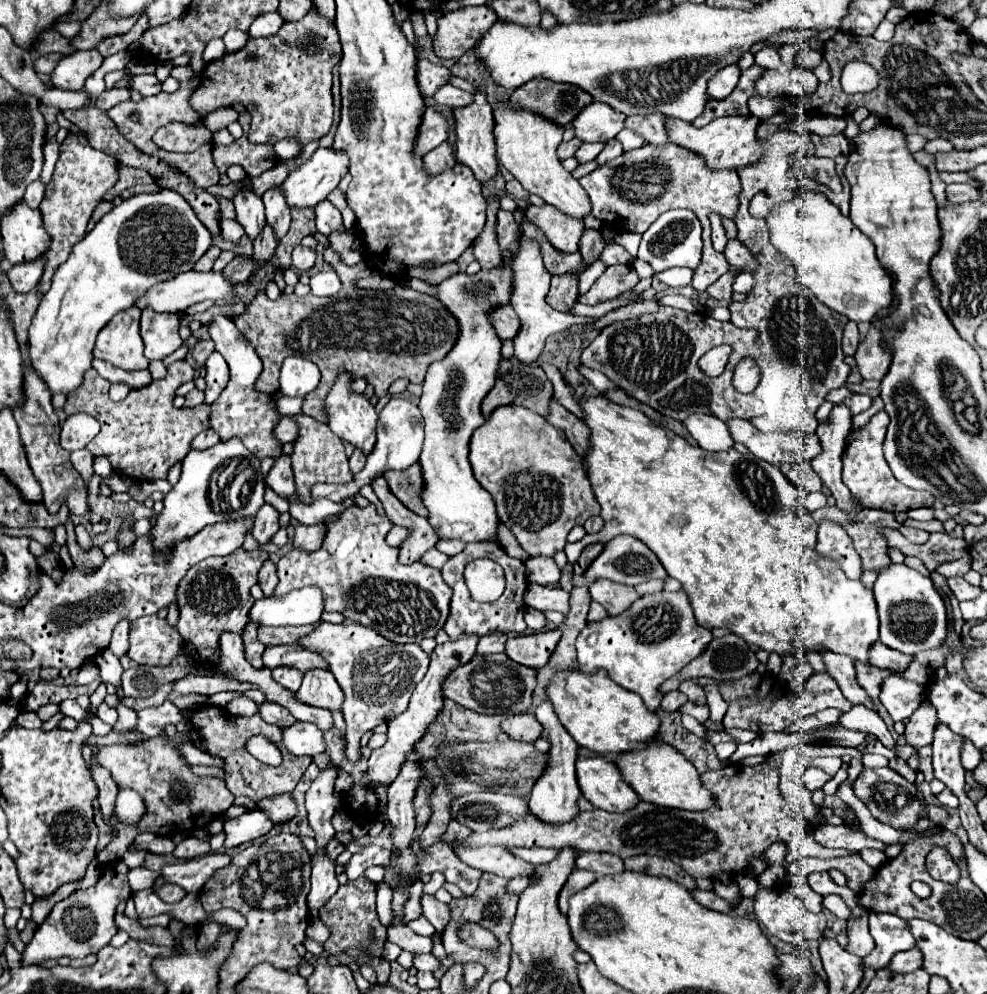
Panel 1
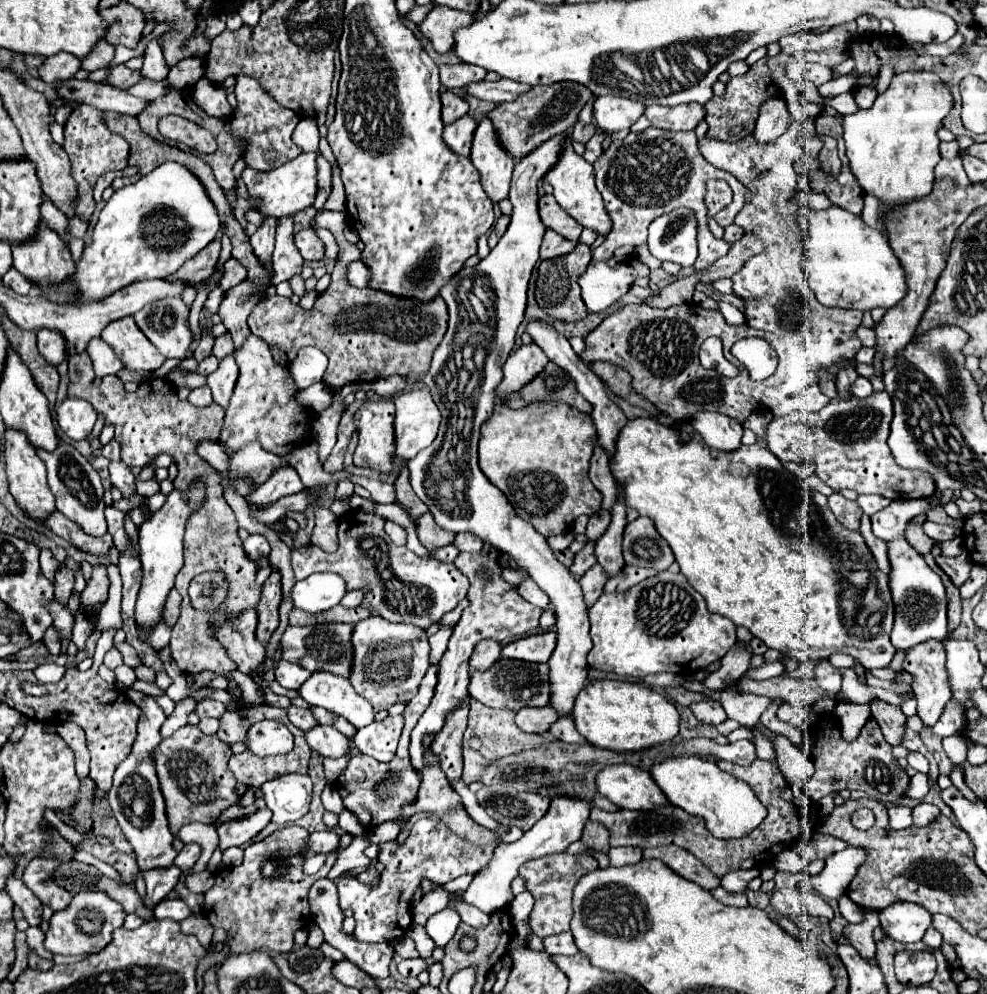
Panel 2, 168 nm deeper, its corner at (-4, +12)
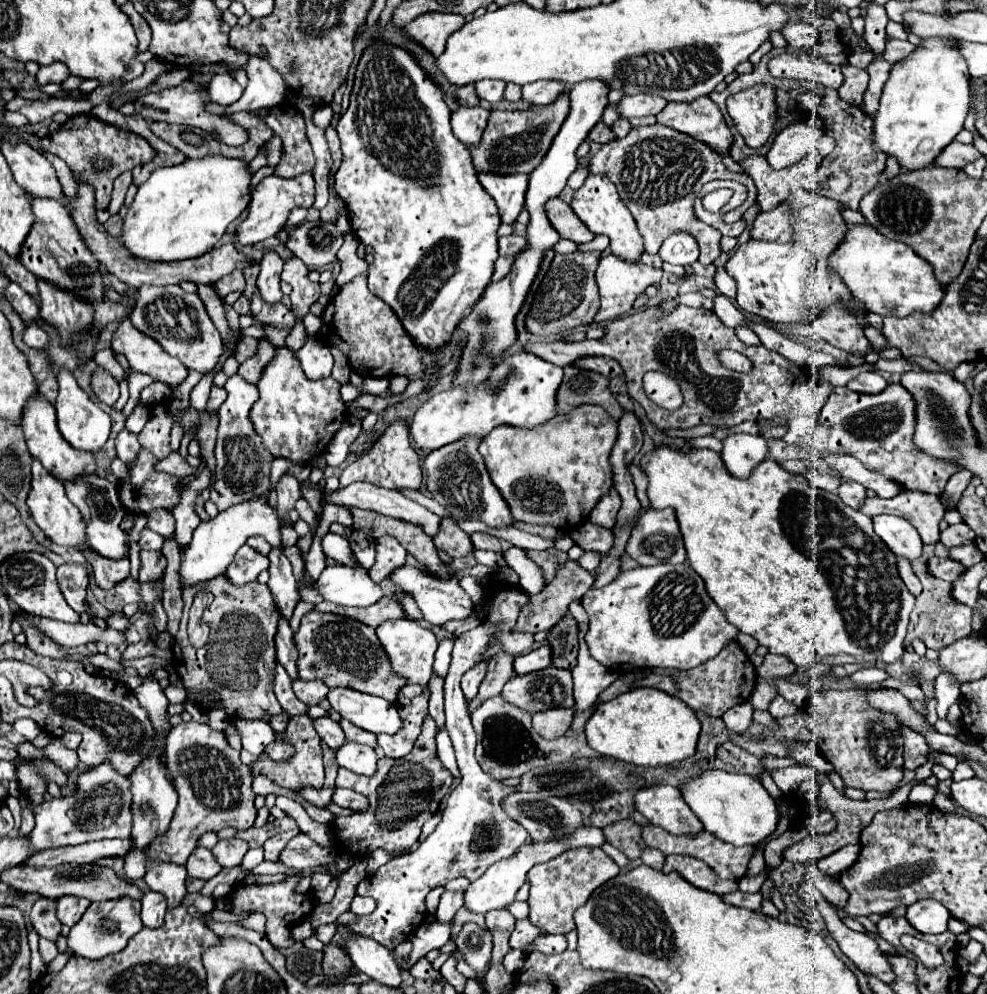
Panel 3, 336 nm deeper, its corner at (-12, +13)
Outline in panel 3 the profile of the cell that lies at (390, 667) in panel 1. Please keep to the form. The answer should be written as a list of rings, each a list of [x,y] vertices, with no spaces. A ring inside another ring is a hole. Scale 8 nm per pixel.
[[[400,619],[400,621],[384,621],[378,629],[376,629],[382,647],[386,649],[390,661],[392,661],[392,669],[406,677],[408,683],[420,683],[426,685],[430,675],[432,675],[432,663],[434,663],[434,653],[438,649],[438,639],[436,635],[430,631],[430,627],[424,627],[418,621],[410,621],[410,619]]]

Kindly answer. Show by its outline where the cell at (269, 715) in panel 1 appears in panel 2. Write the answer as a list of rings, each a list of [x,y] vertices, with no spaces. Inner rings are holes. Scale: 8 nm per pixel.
[[[290,706],[286,712],[288,712],[290,722],[292,722],[294,726],[298,726],[300,730],[308,730],[308,728],[312,728],[312,726],[316,726],[316,724],[318,724],[318,722],[314,720],[312,712],[310,712],[310,710],[306,710],[306,708]]]

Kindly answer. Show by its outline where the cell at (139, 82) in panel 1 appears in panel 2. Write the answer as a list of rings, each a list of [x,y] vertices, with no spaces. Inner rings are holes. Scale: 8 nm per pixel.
[[[122,64],[122,66],[114,66],[114,68],[110,70],[110,76],[106,78],[106,84],[112,84],[112,86],[124,90],[124,88],[128,88],[128,86],[138,84],[140,80],[144,80],[140,72],[132,72],[130,68],[126,68],[126,66]]]

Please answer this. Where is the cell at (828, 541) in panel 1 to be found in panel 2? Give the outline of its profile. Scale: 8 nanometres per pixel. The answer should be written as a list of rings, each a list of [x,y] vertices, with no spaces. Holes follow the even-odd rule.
[[[832,494],[828,498],[828,506],[830,510],[834,512],[834,516],[838,518],[838,522],[850,530],[850,532],[856,532],[858,526],[860,526],[860,516],[862,516],[862,508],[858,506],[856,500],[846,500],[842,498],[840,494]]]

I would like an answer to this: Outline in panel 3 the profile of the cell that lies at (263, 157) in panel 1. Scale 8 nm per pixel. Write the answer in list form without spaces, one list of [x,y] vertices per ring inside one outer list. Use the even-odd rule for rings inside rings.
[[[276,105],[258,111],[270,129],[282,137],[284,155],[276,165],[276,175],[292,179],[314,169],[314,153],[306,139],[306,125],[302,113],[294,105]]]

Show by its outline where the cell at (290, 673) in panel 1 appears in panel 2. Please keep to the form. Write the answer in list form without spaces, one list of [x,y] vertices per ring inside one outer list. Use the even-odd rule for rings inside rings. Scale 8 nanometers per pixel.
[[[280,660],[276,666],[276,680],[290,690],[298,690],[308,676],[310,672],[306,672],[306,668],[298,668],[298,664],[288,664],[286,660]]]

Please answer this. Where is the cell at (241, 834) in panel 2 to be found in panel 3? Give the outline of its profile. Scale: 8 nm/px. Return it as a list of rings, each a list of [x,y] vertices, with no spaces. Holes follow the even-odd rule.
[[[224,839],[224,841],[218,841],[212,849],[216,861],[222,865],[222,867],[238,867],[244,859],[248,851],[248,843],[242,841],[242,839]]]

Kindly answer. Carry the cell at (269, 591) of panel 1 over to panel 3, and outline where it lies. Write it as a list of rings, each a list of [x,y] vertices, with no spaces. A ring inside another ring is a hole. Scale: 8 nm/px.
[[[280,619],[280,625],[278,625],[278,633],[276,633],[276,659],[288,671],[290,679],[298,677],[298,669],[296,669],[298,649],[296,649],[296,643],[292,639],[292,629],[286,623],[286,619]]]

